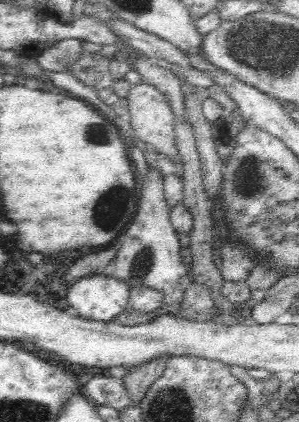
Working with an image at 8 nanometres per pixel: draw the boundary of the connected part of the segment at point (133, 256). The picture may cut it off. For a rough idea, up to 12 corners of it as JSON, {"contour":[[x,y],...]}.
{"contour":[[149,169],[107,276],[162,291],[179,317],[193,283],[170,224],[162,175]]}

